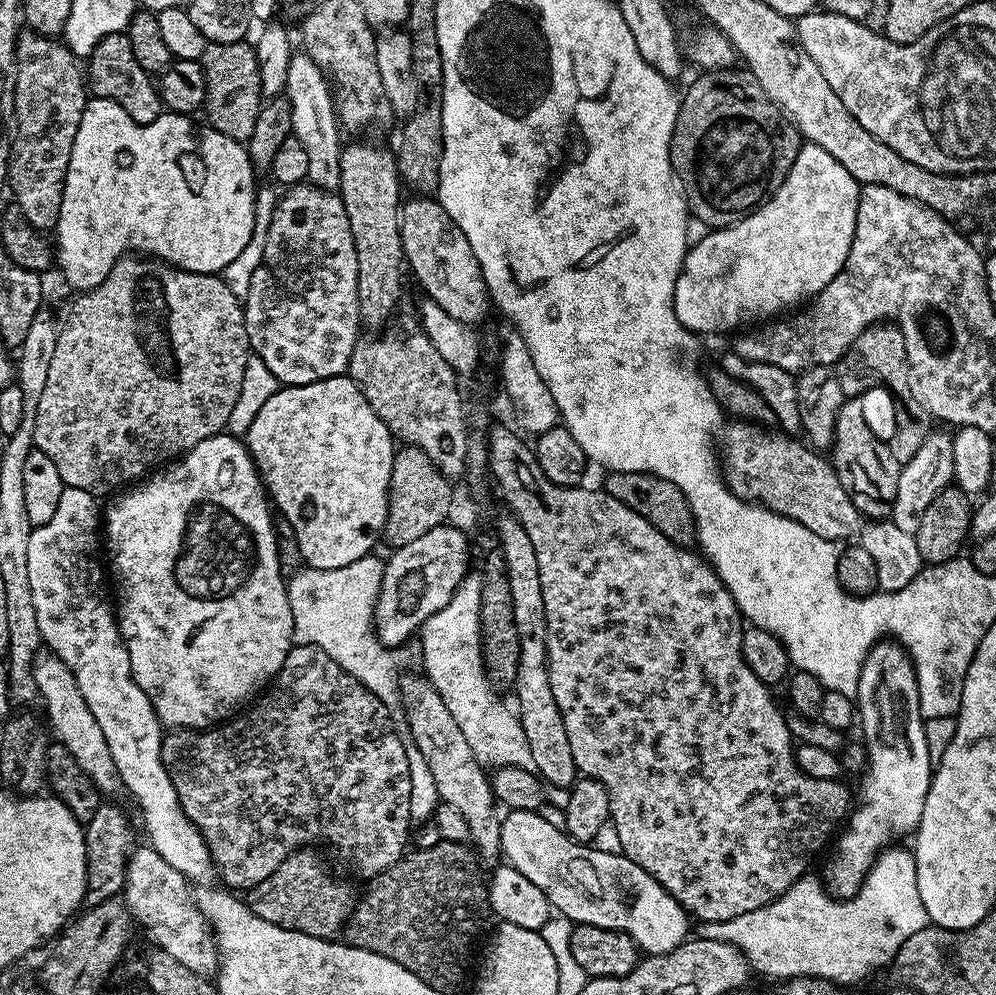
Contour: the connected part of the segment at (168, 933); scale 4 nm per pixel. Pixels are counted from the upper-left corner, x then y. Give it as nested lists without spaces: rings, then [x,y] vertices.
[[[151,846],[133,847],[128,857],[122,899],[132,919],[148,931],[155,947],[161,952],[170,954],[170,958],[182,962],[186,970],[194,970],[194,974],[205,978],[211,977],[218,968],[216,937],[208,927],[208,919],[196,904],[193,885],[189,877],[184,876],[162,854],[158,854]]]

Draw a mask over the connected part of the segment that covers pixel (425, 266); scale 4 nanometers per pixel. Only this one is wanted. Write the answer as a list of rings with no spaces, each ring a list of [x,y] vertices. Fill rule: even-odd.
[[[419,194],[405,199],[400,210],[400,241],[404,243],[404,259],[407,269],[416,275],[425,297],[433,300],[456,318],[458,322],[479,326],[488,316],[490,297],[478,258],[466,239],[458,230],[458,222],[446,214],[446,210],[435,198]]]

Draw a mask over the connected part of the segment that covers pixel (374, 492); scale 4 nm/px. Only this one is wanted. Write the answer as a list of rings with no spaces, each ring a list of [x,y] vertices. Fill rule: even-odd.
[[[347,374],[342,376],[331,376],[325,380],[310,382],[309,384],[303,384],[302,386],[294,386],[293,384],[281,386],[277,392],[270,394],[270,399],[264,403],[262,410],[258,410],[257,416],[254,417],[254,422],[250,422],[250,430],[246,437],[246,447],[248,453],[252,456],[252,461],[256,463],[256,470],[260,473],[260,479],[264,481],[265,489],[270,497],[271,503],[274,505],[275,511],[279,513],[279,515],[284,516],[286,518],[286,522],[290,522],[290,526],[294,526],[294,538],[298,542],[298,550],[302,550],[302,558],[304,559],[307,567],[321,568],[322,570],[338,570],[338,566],[350,566],[350,562],[358,562],[358,558],[369,555],[369,553],[375,549],[372,547],[375,546],[376,539],[378,541],[381,539],[384,531],[386,514],[388,513],[388,487],[390,486],[390,474],[392,473],[392,459],[395,458],[397,454],[397,449],[395,447],[392,448],[392,443],[394,443],[394,437],[391,430],[384,425],[382,418],[378,418],[378,414],[374,414],[374,410],[370,406],[370,402],[366,402],[363,387],[356,384],[352,380],[351,376]]]

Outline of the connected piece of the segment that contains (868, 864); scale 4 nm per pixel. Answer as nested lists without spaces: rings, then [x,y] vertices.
[[[885,638],[869,650],[858,678],[854,703],[868,763],[862,773],[860,805],[851,809],[846,820],[848,829],[839,833],[840,841],[826,879],[827,891],[841,901],[860,891],[865,876],[889,845],[907,832],[915,833],[934,771],[934,757],[926,746],[925,719],[920,713],[916,666],[903,644]]]

